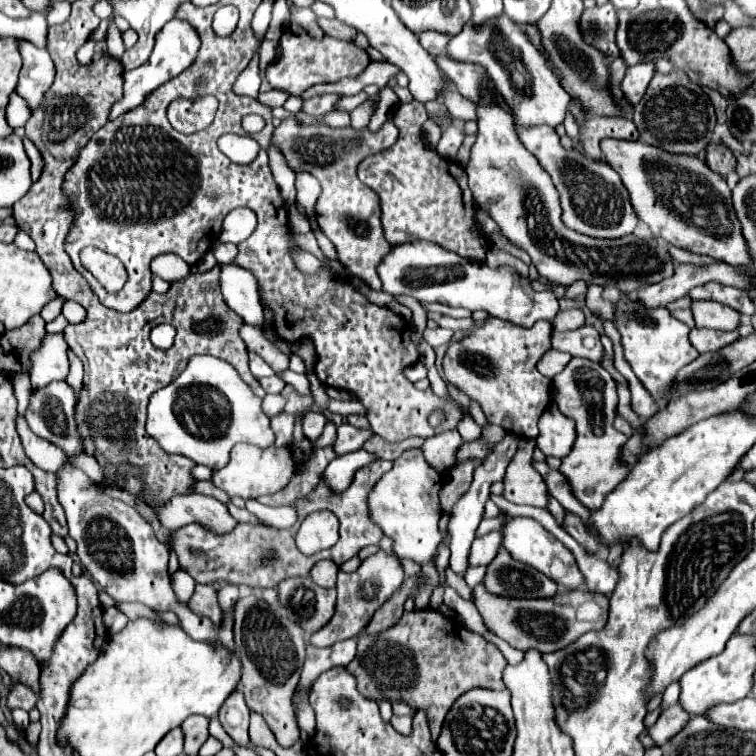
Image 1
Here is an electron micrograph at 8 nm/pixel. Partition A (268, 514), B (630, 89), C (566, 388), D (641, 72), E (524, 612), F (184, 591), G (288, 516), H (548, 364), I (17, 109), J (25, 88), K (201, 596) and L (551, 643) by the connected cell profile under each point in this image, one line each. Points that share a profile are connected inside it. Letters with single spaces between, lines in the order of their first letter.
A G
B D
C
E L
F
H
I
J
K

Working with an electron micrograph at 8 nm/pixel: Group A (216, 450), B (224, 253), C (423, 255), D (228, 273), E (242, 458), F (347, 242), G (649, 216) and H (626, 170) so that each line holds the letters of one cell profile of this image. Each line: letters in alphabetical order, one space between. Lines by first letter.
A
B
C
D
E
F
G H

